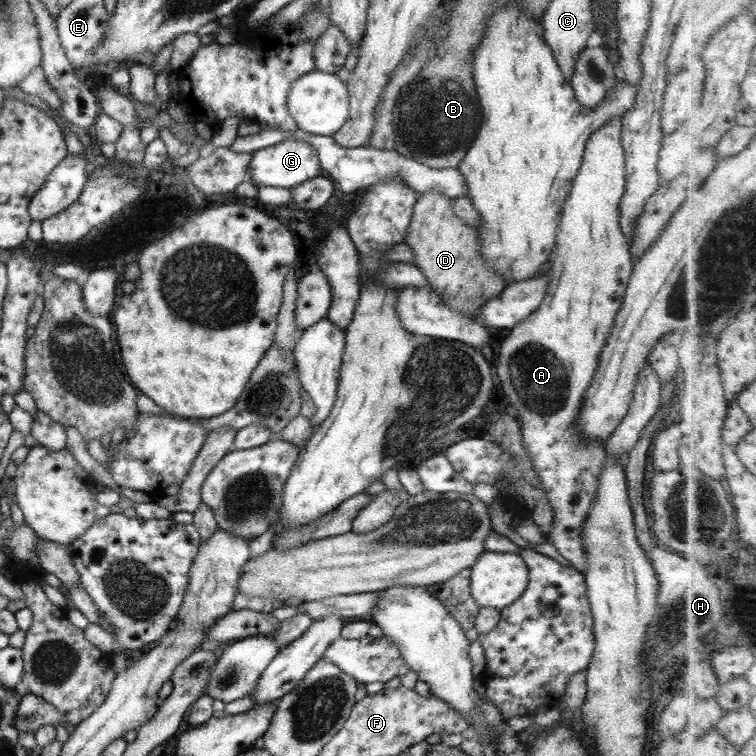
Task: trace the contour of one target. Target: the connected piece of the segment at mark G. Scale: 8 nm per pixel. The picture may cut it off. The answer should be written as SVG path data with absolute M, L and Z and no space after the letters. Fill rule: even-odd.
M289 138L281 140L279 144L261 148L251 155L246 172L250 176L250 182L257 186L275 186L275 188L293 188L306 180L312 179L319 174L319 158L317 152L303 140Z

